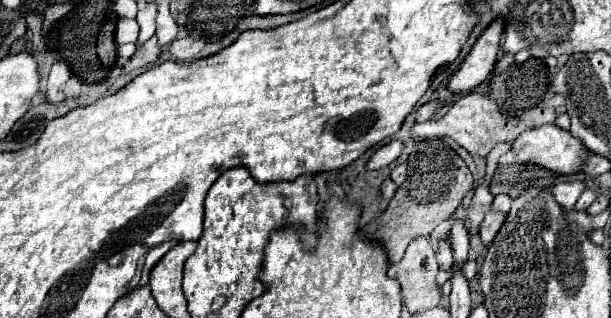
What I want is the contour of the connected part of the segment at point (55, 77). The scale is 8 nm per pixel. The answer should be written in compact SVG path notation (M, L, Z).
M55 60L49 78L47 78L47 100L49 102L61 102L65 98L63 86L71 78L71 70L65 64L65 60Z

